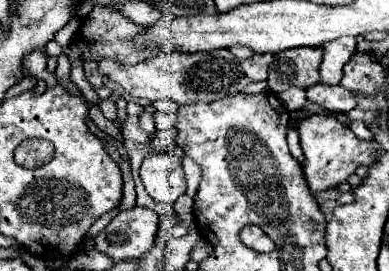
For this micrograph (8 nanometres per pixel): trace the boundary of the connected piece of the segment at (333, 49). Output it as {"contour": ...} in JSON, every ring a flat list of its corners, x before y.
{"contour":[[338,37,322,45,324,59,320,67,320,83,338,85,342,79,342,67,356,51,356,37]]}

